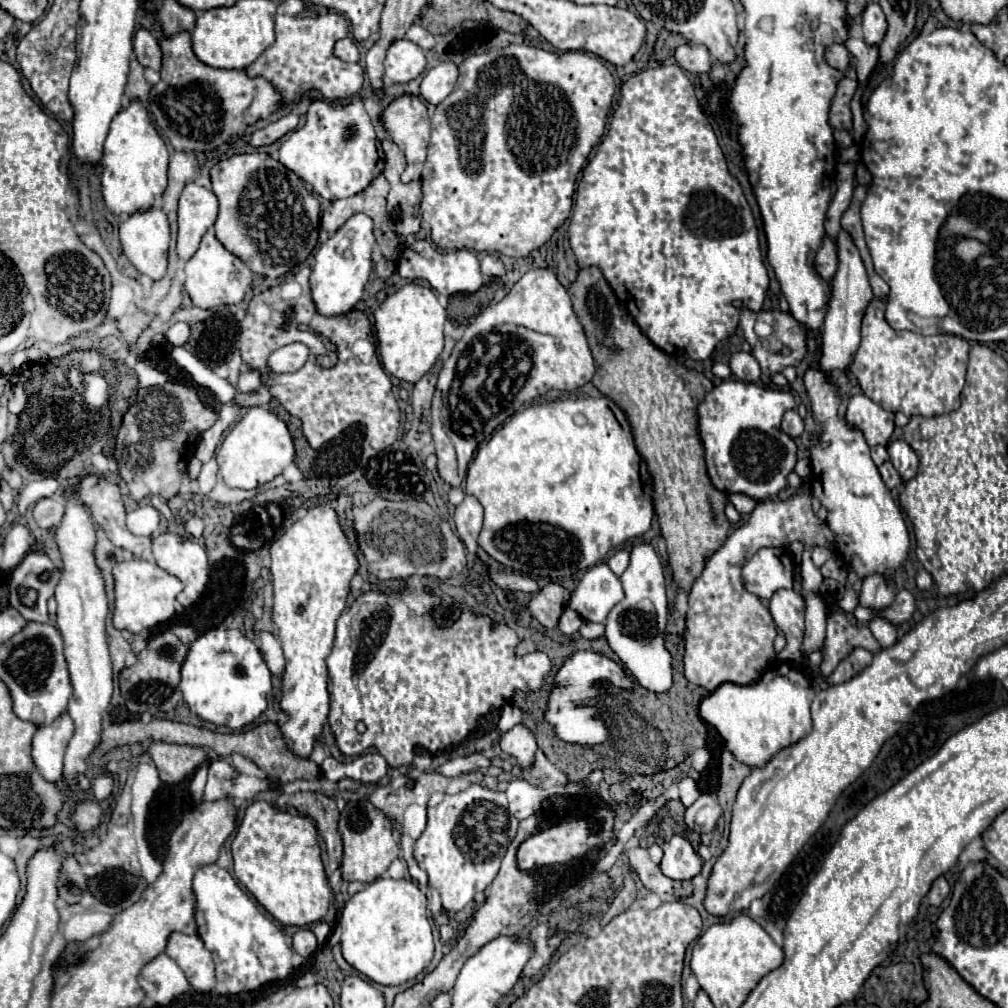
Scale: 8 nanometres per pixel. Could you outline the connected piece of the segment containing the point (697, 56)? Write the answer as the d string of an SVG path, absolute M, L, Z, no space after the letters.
M685 44L675 50L675 60L677 64L691 72L691 74L703 74L711 70L711 56L709 50L701 44Z

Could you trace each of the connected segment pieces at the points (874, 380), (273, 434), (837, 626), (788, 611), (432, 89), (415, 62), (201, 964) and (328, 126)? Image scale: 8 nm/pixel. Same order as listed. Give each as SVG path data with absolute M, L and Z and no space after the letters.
M871 300L867 312L863 316L863 330L861 330L861 344L853 356L849 372L857 378L863 394L871 398L875 404L889 412L903 412L905 416L941 416L957 410L961 406L961 390L965 386L965 368L967 368L967 354L969 342L953 336L953 334L937 334L937 336L923 336L917 332L899 332L893 330L885 320L885 302Z
M261 406L249 408L247 414L231 428L231 432L225 436L225 440L215 452L223 482L229 488L241 488L241 490L253 490L261 484L271 482L275 476L283 472L287 464L293 462L293 456L295 448L287 424Z
M833 606L829 610L829 618L827 618L827 638L821 648L821 654L823 654L821 674L831 676L833 670L837 668L837 664L841 660L845 660L851 654L851 650L857 646L869 650L871 654L881 650L879 642L875 640L875 636L869 630L869 626L865 626L865 624L857 626L855 620L847 612Z
M777 590L769 600L769 612L779 630L787 636L787 648L777 654L783 662L801 662L801 642L805 630L805 600L795 590Z
M453 62L437 64L421 80L421 86L419 86L421 98L433 106L441 104L451 94L455 80L457 80L457 66Z
M403 38L391 44L391 48L387 50L385 76L389 74L389 80L397 84L411 82L425 72L425 64L425 50L419 48L415 42Z
M173 932L165 952L181 966L189 984L197 992L211 992L215 988L215 962L199 936Z
M323 100L311 102L307 110L307 122L303 128L297 128L279 148L279 162L295 172L301 180L309 182L325 200L341 200L349 198L369 186L373 178L377 178L383 170L383 160L379 158L379 138L375 134L375 128L371 124L369 114L365 112L365 106L361 100L353 100L349 104L329 104Z

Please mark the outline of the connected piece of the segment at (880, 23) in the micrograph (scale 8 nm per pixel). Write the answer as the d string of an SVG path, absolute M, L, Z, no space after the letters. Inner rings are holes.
M869 4L863 12L863 32L867 44L879 44L887 32L887 20L879 4Z

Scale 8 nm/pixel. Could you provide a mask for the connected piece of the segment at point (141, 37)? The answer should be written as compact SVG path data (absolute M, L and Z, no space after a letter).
M141 28L135 34L133 48L135 48L135 54L137 54L139 64L143 64L145 68L151 68L151 70L161 70L163 52L161 52L161 46L159 46L157 38L149 30Z

